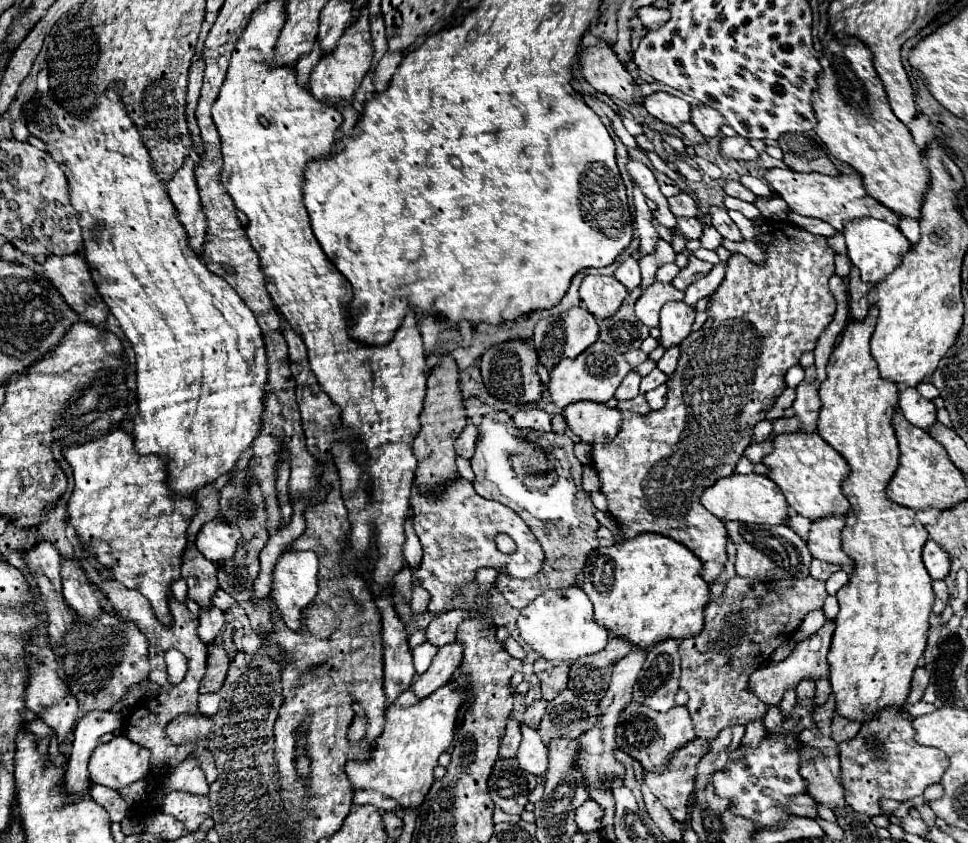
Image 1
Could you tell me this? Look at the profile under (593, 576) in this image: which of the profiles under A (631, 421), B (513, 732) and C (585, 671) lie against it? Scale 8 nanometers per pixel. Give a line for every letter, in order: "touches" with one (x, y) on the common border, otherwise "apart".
A: touches (679, 543)
B: apart
C: touches (624, 638)

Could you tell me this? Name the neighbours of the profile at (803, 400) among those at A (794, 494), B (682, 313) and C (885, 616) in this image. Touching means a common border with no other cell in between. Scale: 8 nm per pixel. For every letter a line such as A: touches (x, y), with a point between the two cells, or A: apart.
A: touches (809, 430)
B: apart
C: touches (820, 409)

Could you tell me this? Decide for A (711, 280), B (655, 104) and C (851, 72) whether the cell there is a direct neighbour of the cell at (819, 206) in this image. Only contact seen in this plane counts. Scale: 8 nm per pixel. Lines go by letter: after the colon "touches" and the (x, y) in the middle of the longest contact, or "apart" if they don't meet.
A: apart
B: apart
C: touches (873, 197)

